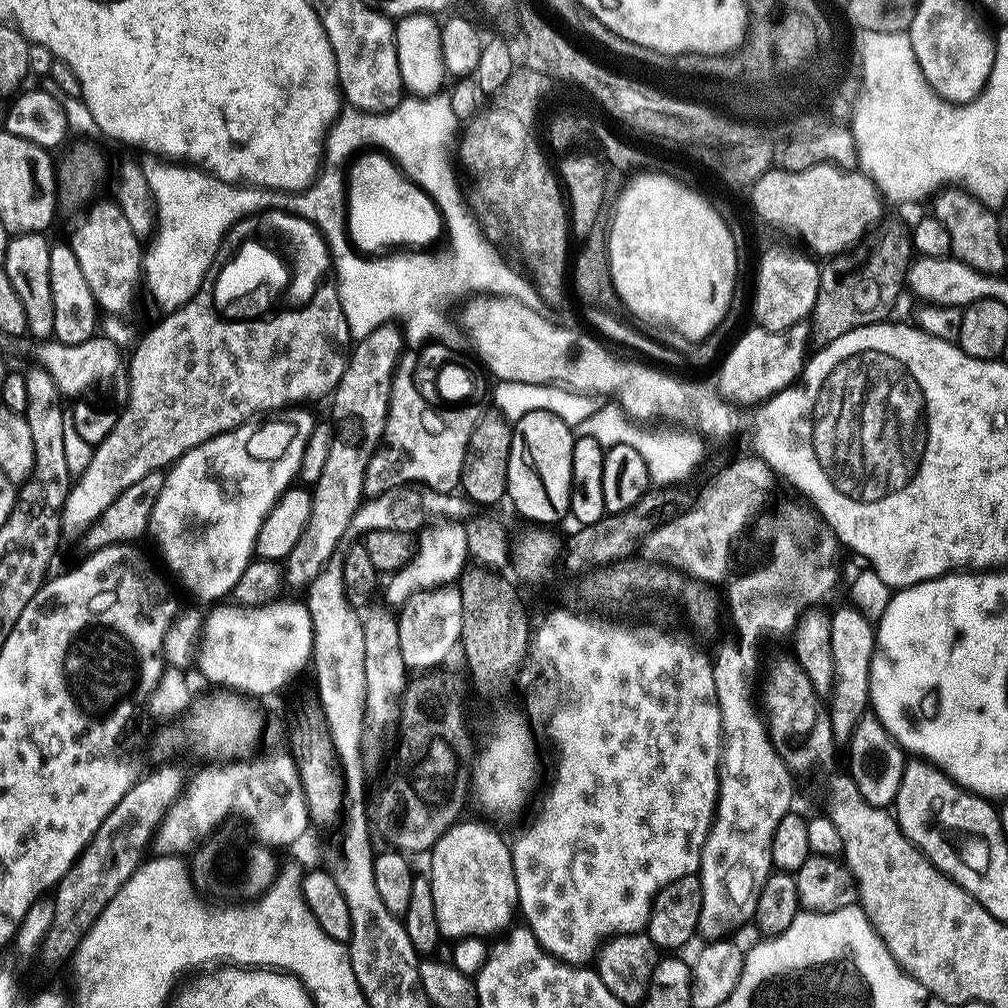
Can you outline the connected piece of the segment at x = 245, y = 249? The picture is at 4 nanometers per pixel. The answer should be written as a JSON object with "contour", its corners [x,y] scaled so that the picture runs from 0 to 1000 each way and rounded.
{"contour":[[[246,238],[226,259],[222,262],[222,267],[214,274],[214,283],[209,283],[210,301],[219,313],[228,317],[252,317],[255,313],[265,311],[271,305],[270,301],[274,297],[283,293],[287,282],[288,262],[274,250],[269,250],[262,242],[257,242],[254,238]]]}

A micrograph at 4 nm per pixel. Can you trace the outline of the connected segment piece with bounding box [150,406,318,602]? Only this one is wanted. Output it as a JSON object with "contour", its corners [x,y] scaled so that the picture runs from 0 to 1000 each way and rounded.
{"contour":[[[294,403],[283,408],[282,417],[262,415],[257,419],[237,421],[230,428],[213,433],[195,444],[189,444],[166,467],[161,490],[157,490],[157,498],[153,498],[151,503],[149,528],[155,531],[159,539],[159,548],[168,565],[175,567],[176,573],[196,594],[216,597],[220,591],[225,592],[236,573],[240,573],[240,567],[252,555],[254,536],[261,524],[262,515],[280,489],[291,483],[298,467],[304,438],[315,420],[314,414],[310,414],[302,405]]]}

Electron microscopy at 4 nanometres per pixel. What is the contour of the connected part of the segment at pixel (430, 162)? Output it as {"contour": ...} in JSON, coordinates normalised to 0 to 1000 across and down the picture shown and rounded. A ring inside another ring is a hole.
{"contour":[[[442,93],[401,97],[385,111],[338,110],[324,128],[319,166],[313,179],[353,179],[353,175],[349,175],[349,167],[353,167],[353,159],[349,159],[349,155],[353,155],[357,147],[369,147],[391,175],[401,171],[401,180],[407,181],[410,189],[429,195],[431,212],[437,223],[452,218],[461,208],[461,203],[452,195],[452,175],[446,171],[439,151],[444,135],[453,134],[452,126],[454,120]],[[389,155],[393,155],[393,163],[397,163],[397,167],[389,163]]]}

